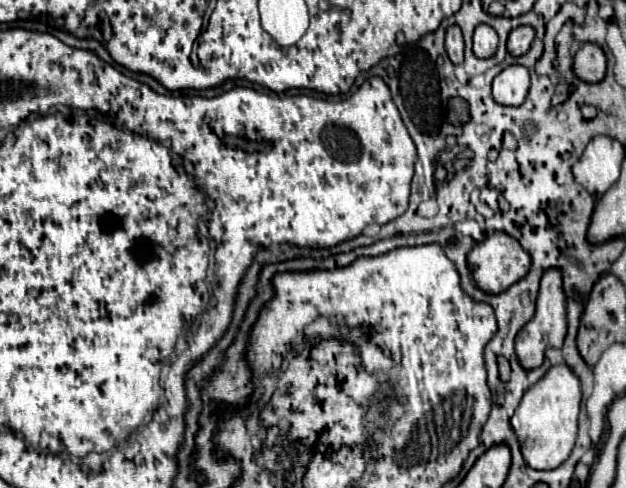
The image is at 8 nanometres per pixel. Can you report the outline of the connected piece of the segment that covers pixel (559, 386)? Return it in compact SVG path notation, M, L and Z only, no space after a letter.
M557 364L527 390L519 408L515 410L511 424L519 434L521 452L525 462L535 470L553 470L565 462L573 450L577 438L577 416L581 402L581 382L567 364Z

